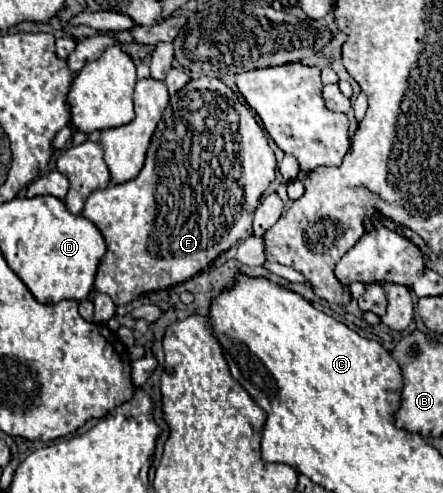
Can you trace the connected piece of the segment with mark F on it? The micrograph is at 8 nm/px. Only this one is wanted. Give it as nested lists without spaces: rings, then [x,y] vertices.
[[[200,77],[200,79],[188,81],[188,85],[184,85],[184,89],[180,89],[180,93],[176,93],[170,99],[170,103],[168,103],[154,135],[152,135],[148,155],[146,155],[146,163],[144,163],[142,171],[138,173],[138,177],[134,177],[126,183],[110,183],[108,187],[98,189],[96,193],[92,193],[92,197],[88,197],[86,205],[84,205],[82,215],[88,217],[100,229],[100,233],[106,239],[106,247],[108,247],[106,257],[102,259],[100,269],[96,273],[96,291],[110,295],[114,305],[126,305],[126,303],[138,299],[140,295],[160,291],[160,289],[168,289],[172,285],[178,285],[178,283],[188,281],[194,275],[202,273],[204,269],[210,267],[210,263],[216,257],[220,257],[224,251],[228,251],[232,245],[236,245],[240,239],[244,239],[252,231],[254,209],[260,203],[260,197],[264,195],[264,191],[274,181],[274,177],[276,177],[276,157],[274,157],[274,151],[268,145],[268,137],[258,127],[258,123],[256,123],[254,115],[248,111],[248,107],[234,95],[234,91],[216,77]]]

